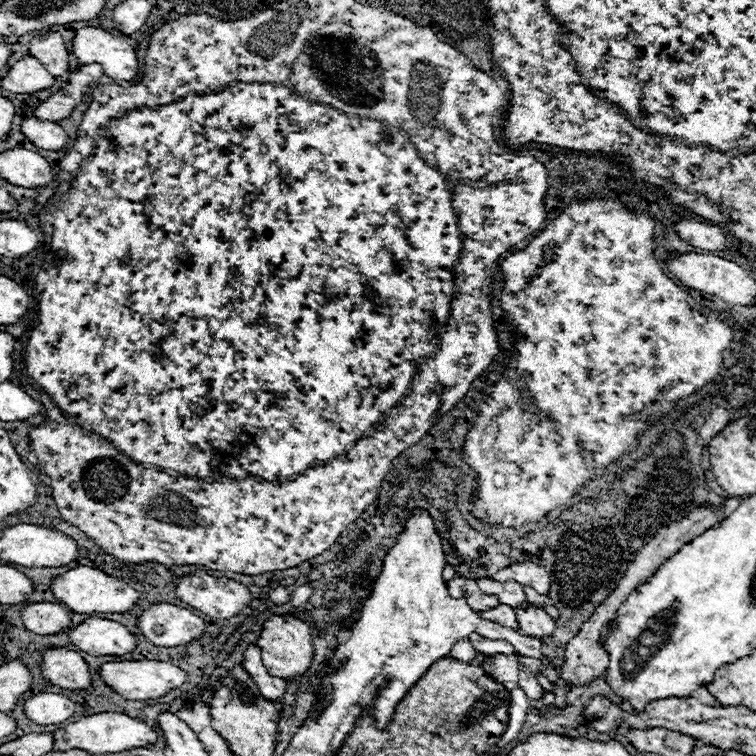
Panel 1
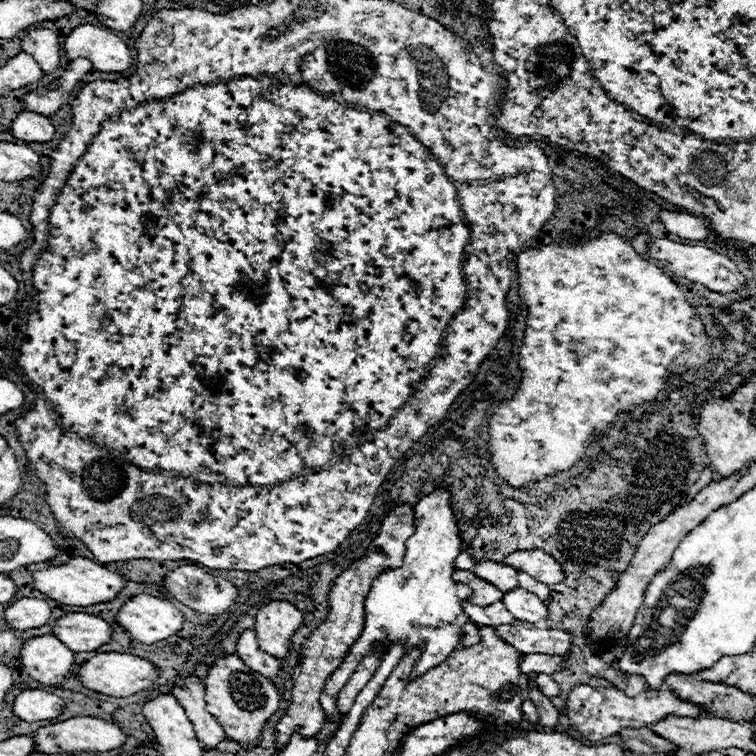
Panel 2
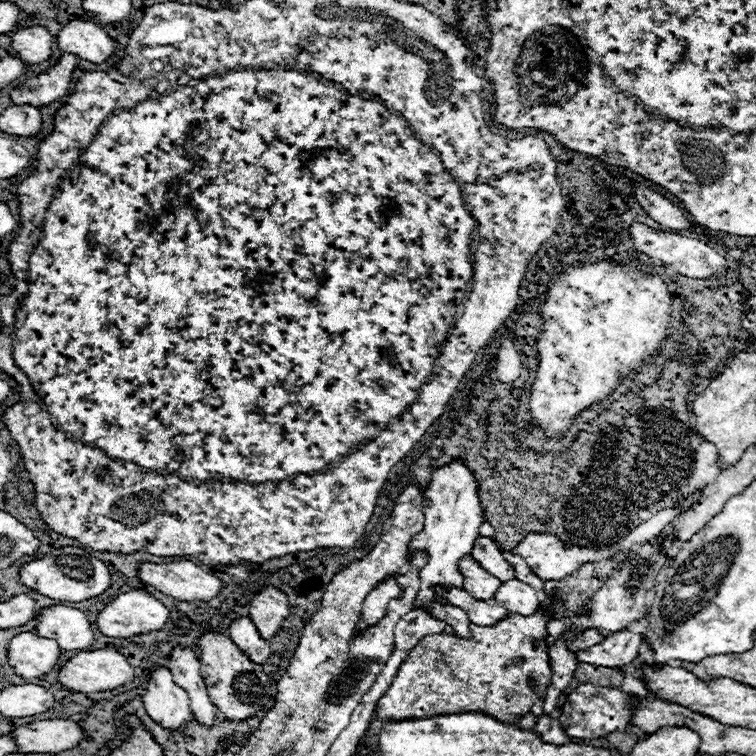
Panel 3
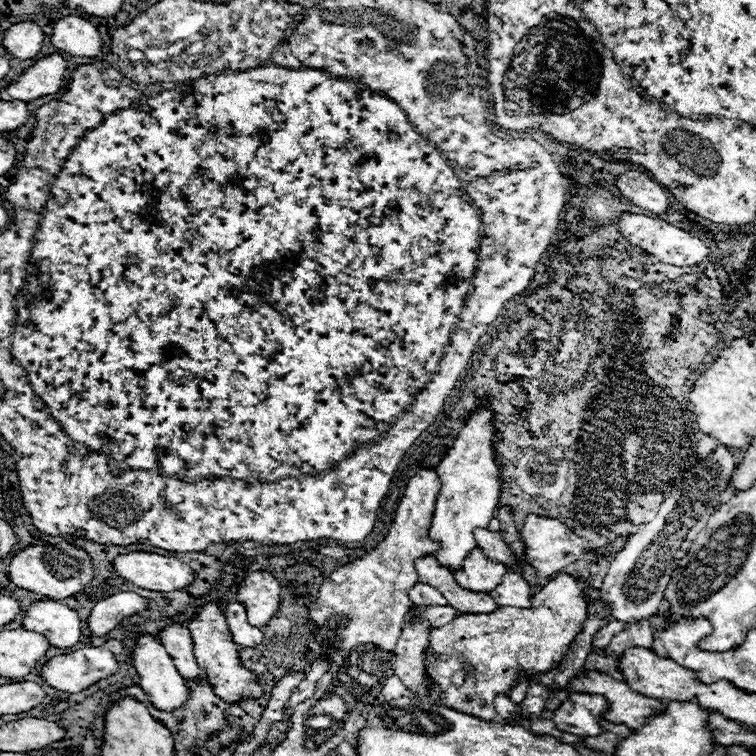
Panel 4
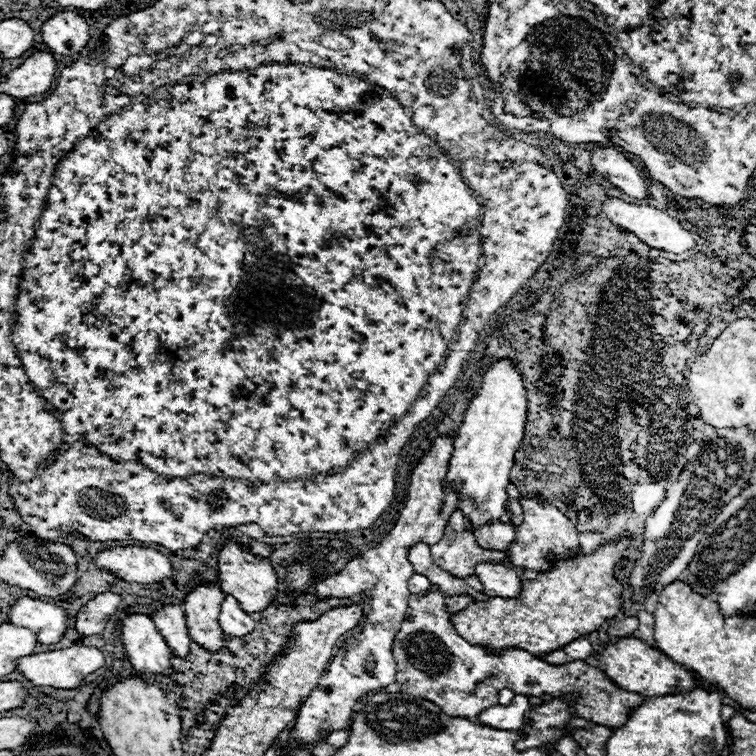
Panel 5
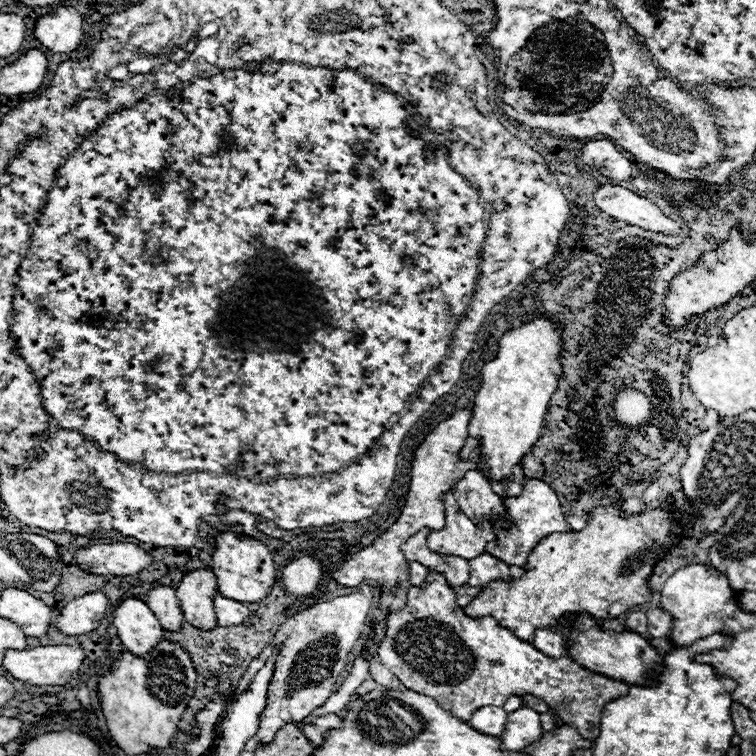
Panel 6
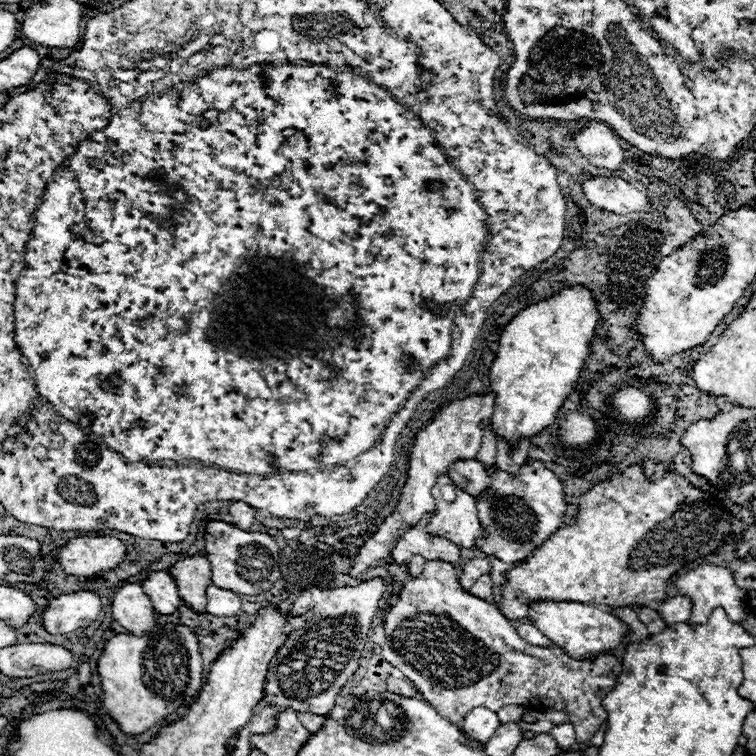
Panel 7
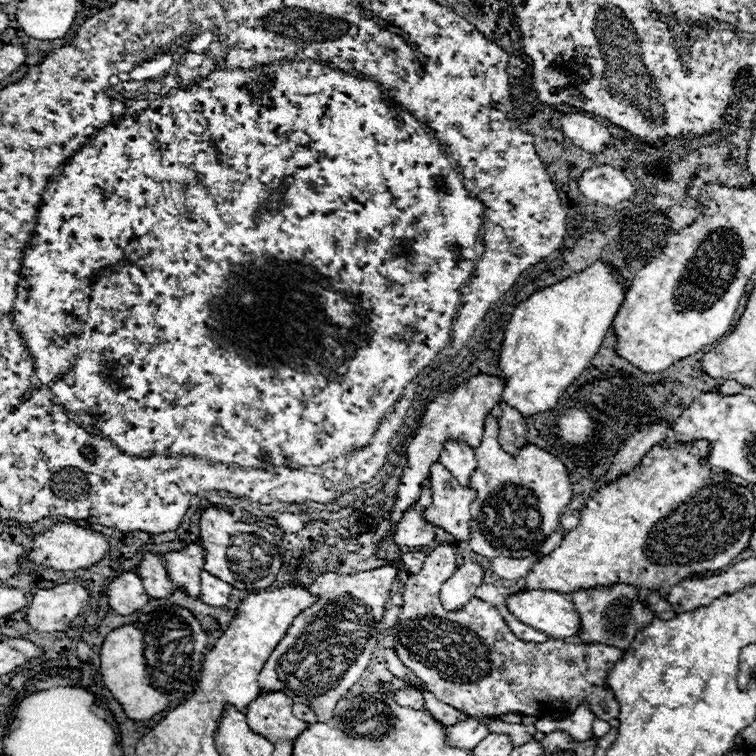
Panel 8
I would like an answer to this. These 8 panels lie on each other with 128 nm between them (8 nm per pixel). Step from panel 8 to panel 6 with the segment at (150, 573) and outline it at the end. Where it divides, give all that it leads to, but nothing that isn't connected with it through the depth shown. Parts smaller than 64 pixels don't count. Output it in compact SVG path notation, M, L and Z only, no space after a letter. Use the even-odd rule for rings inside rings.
M168 586L152 588L146 596L146 604L152 608L160 626L164 626L164 630L170 630L170 632L182 630L184 616L174 588L168 588Z

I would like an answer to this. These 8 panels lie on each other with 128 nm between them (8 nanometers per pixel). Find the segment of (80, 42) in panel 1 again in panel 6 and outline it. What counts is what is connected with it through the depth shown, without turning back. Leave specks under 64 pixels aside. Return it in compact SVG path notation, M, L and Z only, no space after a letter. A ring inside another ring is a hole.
M60 6L52 14L42 16L34 26L36 40L52 52L68 54L82 42L82 16L72 6Z

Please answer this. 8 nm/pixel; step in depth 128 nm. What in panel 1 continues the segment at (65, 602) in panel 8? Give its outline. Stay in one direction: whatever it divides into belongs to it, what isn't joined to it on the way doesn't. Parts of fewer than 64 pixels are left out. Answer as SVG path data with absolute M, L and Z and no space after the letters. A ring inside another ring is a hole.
M162 602L142 612L138 628L156 646L182 646L198 640L206 632L206 622L186 608Z

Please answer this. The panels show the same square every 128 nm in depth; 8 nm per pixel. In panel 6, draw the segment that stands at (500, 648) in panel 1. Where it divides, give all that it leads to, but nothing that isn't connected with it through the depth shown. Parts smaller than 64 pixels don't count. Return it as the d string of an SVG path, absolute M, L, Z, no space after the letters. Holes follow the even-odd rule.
M412 562L410 564L410 584L412 586L422 586L422 582L426 580L426 576L428 576L428 570L426 568L422 568L420 564L416 564L416 562Z

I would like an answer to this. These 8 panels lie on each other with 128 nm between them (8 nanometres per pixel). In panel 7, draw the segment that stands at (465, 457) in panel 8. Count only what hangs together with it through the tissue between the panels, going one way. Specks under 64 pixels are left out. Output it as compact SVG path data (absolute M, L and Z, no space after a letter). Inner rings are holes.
M476 460L454 462L454 466L450 466L450 478L452 482L456 482L456 486L460 486L460 490L472 494L474 498L478 498L480 494L484 494L486 488L490 488L490 476Z

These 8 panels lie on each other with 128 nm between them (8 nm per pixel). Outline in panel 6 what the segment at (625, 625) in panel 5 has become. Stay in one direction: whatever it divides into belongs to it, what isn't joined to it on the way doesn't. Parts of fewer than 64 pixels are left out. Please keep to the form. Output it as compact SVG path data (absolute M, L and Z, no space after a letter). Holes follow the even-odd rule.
M632 612L628 618L626 618L626 630L630 632L636 632L636 634L646 634L646 624L648 624L648 618L644 612Z

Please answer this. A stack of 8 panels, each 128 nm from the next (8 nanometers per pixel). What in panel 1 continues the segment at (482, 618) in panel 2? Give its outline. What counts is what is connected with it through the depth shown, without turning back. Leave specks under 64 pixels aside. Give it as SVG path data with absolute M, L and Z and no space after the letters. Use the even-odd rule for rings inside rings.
M500 604L500 606L496 606L494 610L482 612L480 616L486 618L486 620L492 620L492 622L498 622L498 624L502 624L502 626L508 626L508 628L518 630L518 620L516 620L516 614L514 614L514 610L512 610L510 606Z

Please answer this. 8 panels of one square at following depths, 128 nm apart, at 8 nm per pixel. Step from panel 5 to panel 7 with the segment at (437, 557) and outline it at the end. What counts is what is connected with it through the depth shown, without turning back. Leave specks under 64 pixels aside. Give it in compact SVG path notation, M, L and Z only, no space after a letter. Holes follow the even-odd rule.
M440 476L440 480L436 480L436 486L432 488L432 496L436 500L436 514L432 516L430 524L426 526L426 530L430 534L442 536L446 540L450 540L452 544L460 546L460 548L476 548L476 540L478 538L486 538L486 532L478 520L478 510L476 510L476 500L462 492L452 480L450 476Z

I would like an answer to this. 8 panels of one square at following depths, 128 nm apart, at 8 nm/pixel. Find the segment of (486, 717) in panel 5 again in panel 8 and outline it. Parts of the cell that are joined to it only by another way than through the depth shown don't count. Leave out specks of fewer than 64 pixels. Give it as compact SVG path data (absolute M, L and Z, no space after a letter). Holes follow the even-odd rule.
M468 718L468 720L458 722L448 728L448 744L462 748L462 750L472 750L488 734L490 734L490 730L488 730L484 718Z

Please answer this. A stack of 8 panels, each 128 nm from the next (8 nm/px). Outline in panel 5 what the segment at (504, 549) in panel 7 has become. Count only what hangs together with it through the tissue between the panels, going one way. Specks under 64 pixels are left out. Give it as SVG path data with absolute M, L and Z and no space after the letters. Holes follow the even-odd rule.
M520 498L520 506L524 512L522 524L516 528L516 538L508 550L508 558L514 566L544 572L550 568L552 556L566 558L578 550L578 530L560 510L538 498Z

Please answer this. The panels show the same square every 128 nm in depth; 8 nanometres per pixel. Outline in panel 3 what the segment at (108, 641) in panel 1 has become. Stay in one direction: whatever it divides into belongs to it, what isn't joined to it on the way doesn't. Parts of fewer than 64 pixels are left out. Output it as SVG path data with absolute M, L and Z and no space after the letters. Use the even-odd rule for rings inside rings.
M70 606L44 608L38 618L36 634L54 638L62 650L84 650L94 642L92 622L84 612Z

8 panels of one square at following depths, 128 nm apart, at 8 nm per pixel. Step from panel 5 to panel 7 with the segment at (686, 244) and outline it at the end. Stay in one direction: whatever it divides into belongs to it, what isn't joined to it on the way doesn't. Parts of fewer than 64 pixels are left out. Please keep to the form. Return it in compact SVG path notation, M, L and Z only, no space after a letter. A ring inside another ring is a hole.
M596 176L596 178L588 178L582 184L582 188L586 198L594 206L608 212L634 214L634 212L646 212L652 208L650 200L622 178Z

